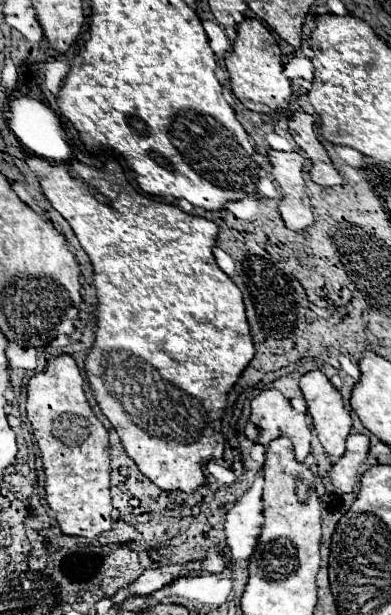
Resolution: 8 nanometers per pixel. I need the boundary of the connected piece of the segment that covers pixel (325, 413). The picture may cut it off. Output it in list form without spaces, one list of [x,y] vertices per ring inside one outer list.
[[[309,371],[309,373],[305,373],[301,377],[301,381],[299,381],[299,387],[303,391],[303,399],[307,401],[307,409],[309,409],[309,415],[313,417],[315,433],[317,433],[321,445],[325,447],[325,453],[335,457],[335,459],[339,459],[345,453],[345,439],[349,437],[351,427],[353,427],[353,419],[351,419],[349,411],[343,405],[339,389],[335,389],[331,385],[331,381],[325,377],[323,371]]]

